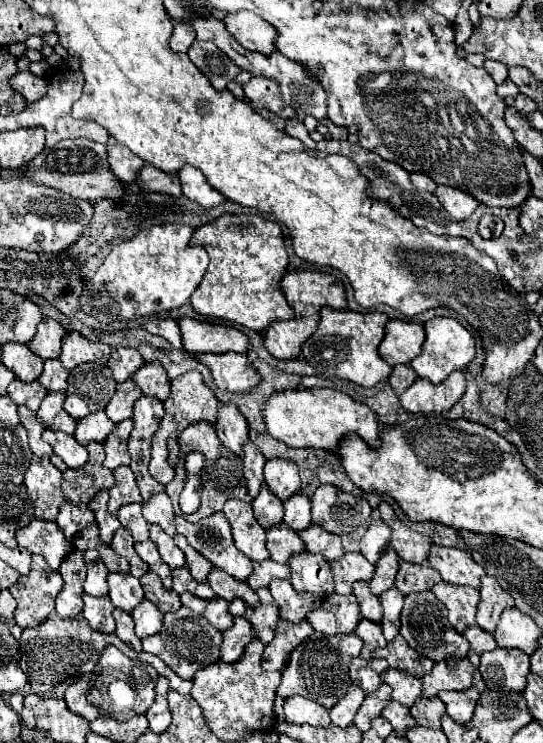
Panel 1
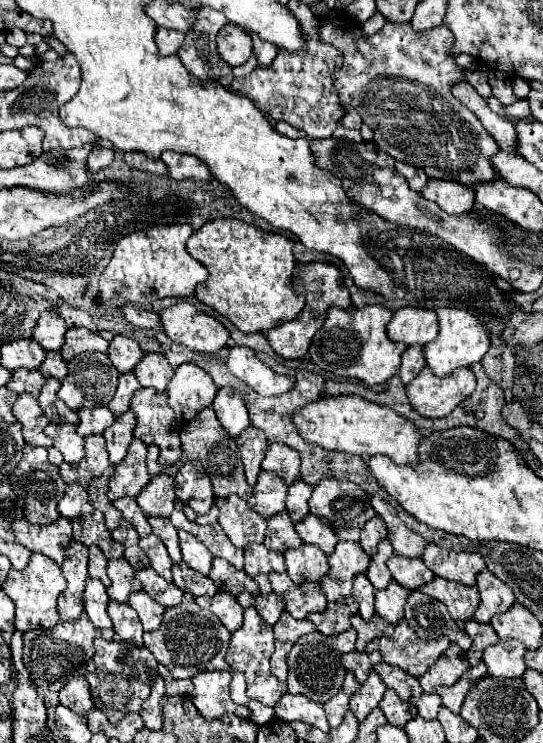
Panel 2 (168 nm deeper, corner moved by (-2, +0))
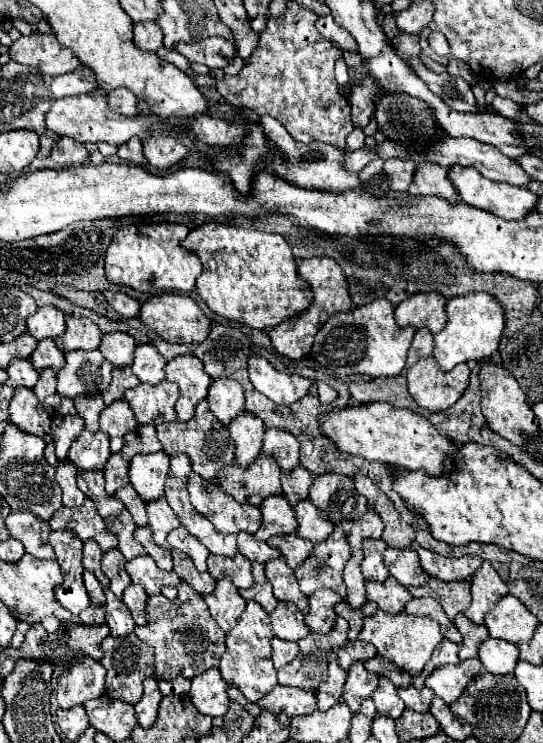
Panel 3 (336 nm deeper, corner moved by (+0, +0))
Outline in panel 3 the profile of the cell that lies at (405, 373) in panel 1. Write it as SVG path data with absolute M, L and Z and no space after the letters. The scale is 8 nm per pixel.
M420 329L416 331L414 335L414 341L408 349L408 361L406 361L406 367L410 369L414 363L418 363L418 359L426 359L432 355L432 347L434 347L434 339L432 335L428 333L428 329Z

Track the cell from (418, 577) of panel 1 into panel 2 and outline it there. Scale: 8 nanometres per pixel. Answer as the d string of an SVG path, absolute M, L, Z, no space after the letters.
M392 555L388 559L388 569L400 585L412 591L434 579L434 573L424 565L422 559L408 559L402 555Z

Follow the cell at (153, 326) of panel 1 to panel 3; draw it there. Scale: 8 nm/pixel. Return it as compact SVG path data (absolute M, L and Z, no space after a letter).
M104 291L106 301L124 317L124 319L134 319L140 315L140 303L124 293L112 293L112 291Z

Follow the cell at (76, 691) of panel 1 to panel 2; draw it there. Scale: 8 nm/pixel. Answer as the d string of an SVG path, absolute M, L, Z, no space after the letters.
M80 675L80 677L69 679L68 683L60 689L60 703L82 715L90 713L94 709L94 701L92 701L90 685L86 677Z

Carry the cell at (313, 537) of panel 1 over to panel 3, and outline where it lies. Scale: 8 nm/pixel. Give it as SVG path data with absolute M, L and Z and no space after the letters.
M308 499L298 503L294 507L294 511L296 511L296 519L298 519L298 535L302 539L310 539L312 543L324 543L330 537L330 533L334 529L332 523Z

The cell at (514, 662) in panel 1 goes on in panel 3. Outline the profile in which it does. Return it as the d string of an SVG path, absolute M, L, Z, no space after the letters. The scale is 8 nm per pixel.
M488 639L484 645L480 645L478 657L488 673L506 675L514 673L514 667L518 663L518 647L502 639Z

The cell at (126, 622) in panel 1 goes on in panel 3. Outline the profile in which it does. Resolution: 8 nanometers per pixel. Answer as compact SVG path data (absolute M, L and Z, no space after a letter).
M108 589L106 593L106 625L110 627L110 635L112 637L126 637L128 633L134 633L136 623L130 617L130 609L126 609L126 605L114 597L114 593L110 593Z

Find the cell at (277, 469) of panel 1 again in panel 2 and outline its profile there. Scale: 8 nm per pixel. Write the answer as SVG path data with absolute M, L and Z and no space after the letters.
M272 443L262 461L262 469L278 473L286 485L292 485L296 479L300 479L300 457L296 449L284 443Z

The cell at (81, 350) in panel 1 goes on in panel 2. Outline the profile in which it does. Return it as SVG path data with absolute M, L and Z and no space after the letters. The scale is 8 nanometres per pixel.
M70 327L64 335L64 339L66 339L66 343L60 349L60 353L66 361L70 361L72 357L86 353L86 351L90 351L90 353L94 353L94 351L106 353L108 351L106 337L102 337L98 331L86 329L86 327Z

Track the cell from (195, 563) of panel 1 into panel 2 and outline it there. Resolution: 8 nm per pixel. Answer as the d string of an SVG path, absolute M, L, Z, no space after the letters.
M178 531L180 535L180 549L182 549L182 559L202 575L208 575L212 569L212 553L208 547L192 537L188 531Z

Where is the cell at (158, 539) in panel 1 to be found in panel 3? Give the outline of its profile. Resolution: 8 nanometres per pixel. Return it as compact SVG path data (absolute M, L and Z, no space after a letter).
M160 497L158 501L152 501L146 505L146 511L148 511L148 523L152 527L152 533L154 533L154 541L164 547L164 549L170 549L170 543L168 543L168 533L172 529L178 529L182 527L182 521L180 517L172 511L172 507L168 505L168 501L164 497Z

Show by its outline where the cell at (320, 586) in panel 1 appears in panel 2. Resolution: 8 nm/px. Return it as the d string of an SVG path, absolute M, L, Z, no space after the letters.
M302 545L300 549L288 549L284 553L286 559L286 571L292 577L292 581L320 581L328 573L328 561L326 555L316 549L314 545Z

